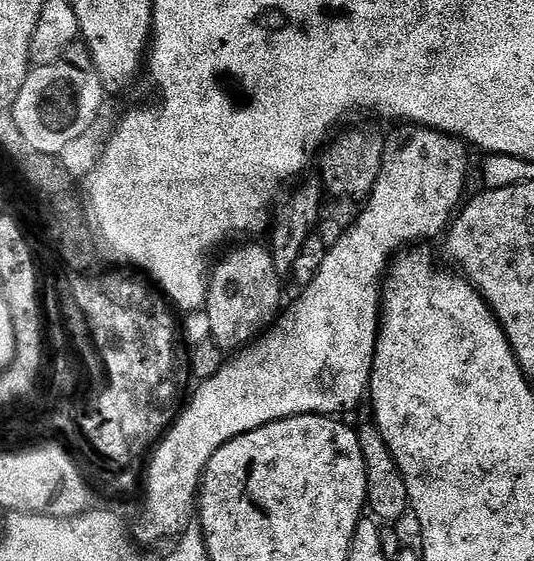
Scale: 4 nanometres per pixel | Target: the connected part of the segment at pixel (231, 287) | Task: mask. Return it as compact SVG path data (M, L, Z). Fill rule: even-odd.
M260 245L240 247L215 269L213 266L204 308L210 320L211 342L224 351L234 353L269 328L277 320L283 306L280 278L282 275L274 263L273 254Z

